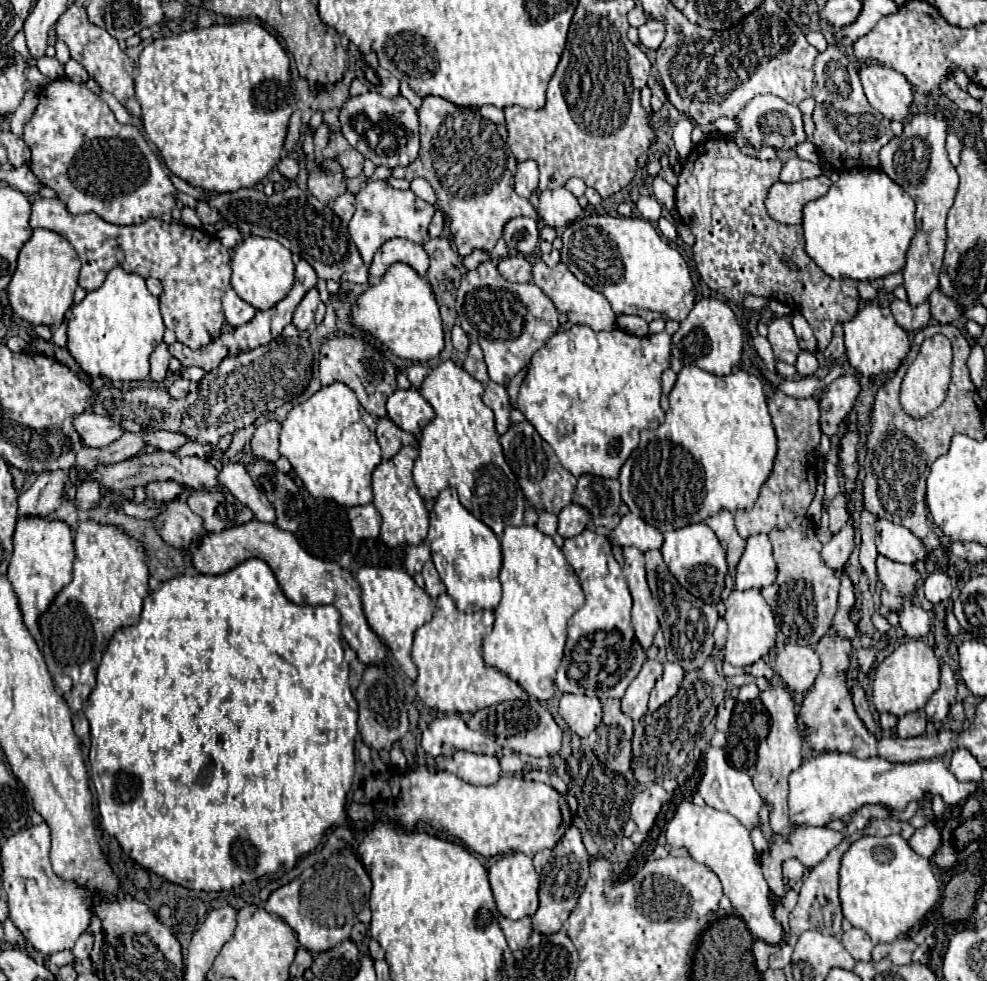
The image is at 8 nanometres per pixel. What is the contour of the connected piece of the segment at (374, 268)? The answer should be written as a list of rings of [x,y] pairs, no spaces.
[[[389,239],[375,253],[375,259],[369,267],[371,279],[383,277],[385,271],[397,261],[403,261],[403,263],[411,265],[421,277],[425,277],[427,267],[429,267],[429,257],[427,257],[427,251],[423,249],[423,245],[413,243],[409,239]]]

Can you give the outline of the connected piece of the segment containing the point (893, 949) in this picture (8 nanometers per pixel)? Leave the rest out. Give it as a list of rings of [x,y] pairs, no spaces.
[[[897,937],[893,943],[881,943],[873,949],[873,961],[889,959],[893,965],[909,965],[911,953],[917,949],[917,945],[909,937]]]

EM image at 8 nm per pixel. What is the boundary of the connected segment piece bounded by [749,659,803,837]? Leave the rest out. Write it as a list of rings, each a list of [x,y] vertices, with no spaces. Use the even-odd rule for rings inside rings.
[[[759,659],[757,663],[751,665],[749,673],[753,677],[765,677],[769,681],[769,689],[759,693],[759,699],[763,701],[763,705],[767,707],[769,715],[771,715],[771,731],[765,739],[765,743],[759,745],[759,759],[757,759],[757,767],[755,767],[755,775],[753,775],[753,785],[759,791],[761,799],[767,801],[771,805],[771,829],[779,835],[789,837],[791,831],[795,829],[795,825],[789,819],[789,807],[787,807],[787,777],[799,769],[801,765],[801,745],[803,739],[797,731],[797,713],[795,713],[795,703],[793,697],[787,689],[787,685],[783,683],[783,679],[763,661]]]

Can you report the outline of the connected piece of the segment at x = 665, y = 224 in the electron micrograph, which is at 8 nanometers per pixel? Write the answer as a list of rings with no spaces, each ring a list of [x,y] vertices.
[[[661,217],[658,221],[658,227],[663,236],[669,238],[669,242],[675,243],[678,235],[675,225],[664,217]]]

